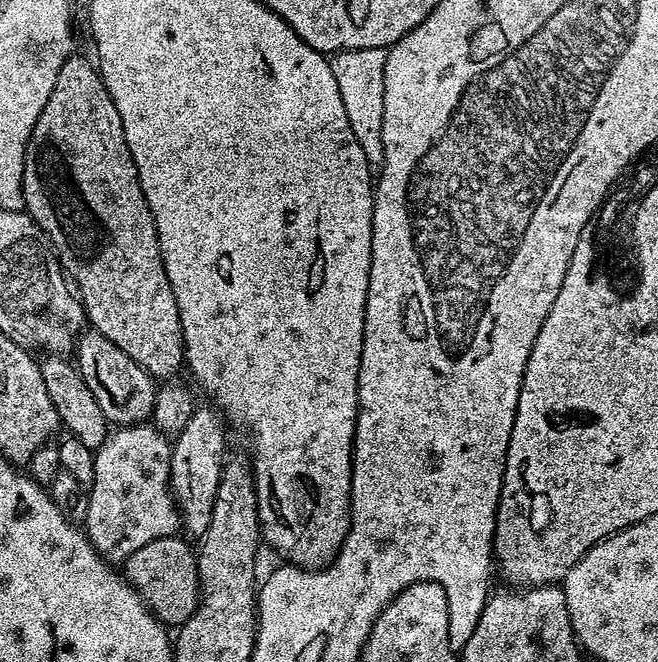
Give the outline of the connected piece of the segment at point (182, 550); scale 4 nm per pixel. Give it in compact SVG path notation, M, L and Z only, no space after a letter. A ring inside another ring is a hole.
M173 534L158 538L154 542L146 542L146 546L142 546L142 550L134 550L134 554L130 554L122 564L124 579L135 588L137 594L143 598L144 605L148 607L149 612L164 626L184 624L200 604L200 574L196 564L198 556L193 545L191 548L186 541L179 540L178 537L179 535Z

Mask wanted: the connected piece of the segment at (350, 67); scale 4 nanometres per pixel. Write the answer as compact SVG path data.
M354 48L337 52L331 57L332 73L338 82L338 90L342 94L342 106L346 106L346 118L350 118L350 126L366 154L369 164L379 166L384 163L384 147L380 141L380 126L384 122L384 62L386 52L383 48Z

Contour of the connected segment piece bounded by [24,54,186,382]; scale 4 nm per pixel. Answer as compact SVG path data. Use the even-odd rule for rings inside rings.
M79 54L68 57L68 61L64 63L62 70L58 70L58 79L54 82L54 90L50 90L50 98L46 102L46 106L40 111L36 123L32 125L32 133L28 136L28 142L24 149L24 157L27 163L24 189L28 192L28 195L24 197L24 206L28 215L48 236L50 244L59 257L60 267L70 277L75 291L78 293L80 300L83 301L87 323L95 331L101 332L106 338L110 338L116 346L126 350L126 354L130 354L130 358L134 358L157 381L168 382L176 378L180 368L182 372L186 364L184 335L182 334L182 322L178 314L178 302L174 298L172 284L166 278L164 259L160 253L160 243L152 217L152 206L146 202L144 197L136 163L130 152L130 146L126 142L126 134L122 130L122 118L118 116L118 106L114 106L110 94L104 89L104 80L100 76L97 65L91 59L89 60L83 60Z

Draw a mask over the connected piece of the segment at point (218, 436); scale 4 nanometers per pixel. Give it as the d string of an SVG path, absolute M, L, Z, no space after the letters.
M197 407L186 426L174 436L172 444L172 483L174 503L179 511L183 531L202 534L210 526L210 514L220 485L224 456L225 421L215 407Z

